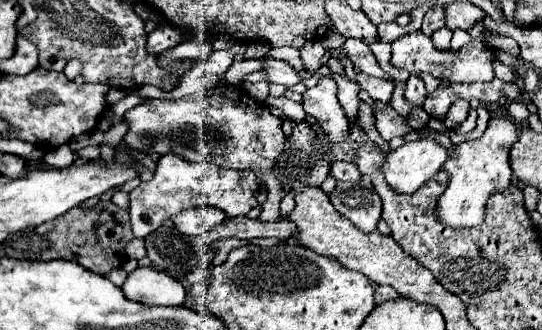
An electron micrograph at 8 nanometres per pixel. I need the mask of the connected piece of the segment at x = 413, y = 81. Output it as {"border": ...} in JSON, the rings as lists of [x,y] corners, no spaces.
{"border":[[[410,76],[408,82],[406,82],[406,100],[410,104],[416,104],[416,106],[422,106],[424,100],[426,100],[428,92],[424,88],[424,82],[420,76]]]}

